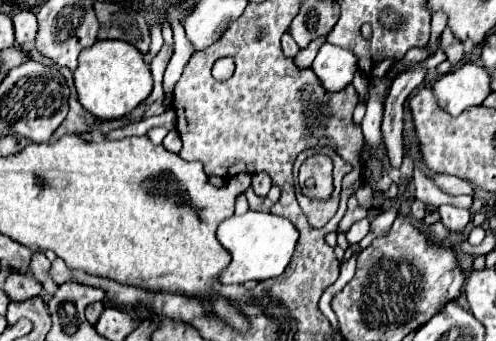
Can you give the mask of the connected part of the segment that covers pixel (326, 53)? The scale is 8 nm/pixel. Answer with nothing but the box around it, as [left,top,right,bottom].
[311,42,357,92]

